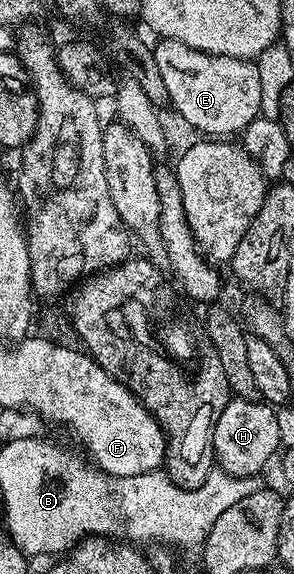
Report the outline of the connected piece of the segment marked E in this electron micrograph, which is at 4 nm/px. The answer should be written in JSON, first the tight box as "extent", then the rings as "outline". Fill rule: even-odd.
{"extent":[152,38,261,135],"outline":[[[170,38],[160,39],[152,49],[159,74],[170,93],[172,109],[181,113],[187,125],[202,130],[205,133],[202,135],[240,135],[261,114],[261,89],[256,61],[204,54]]]}

